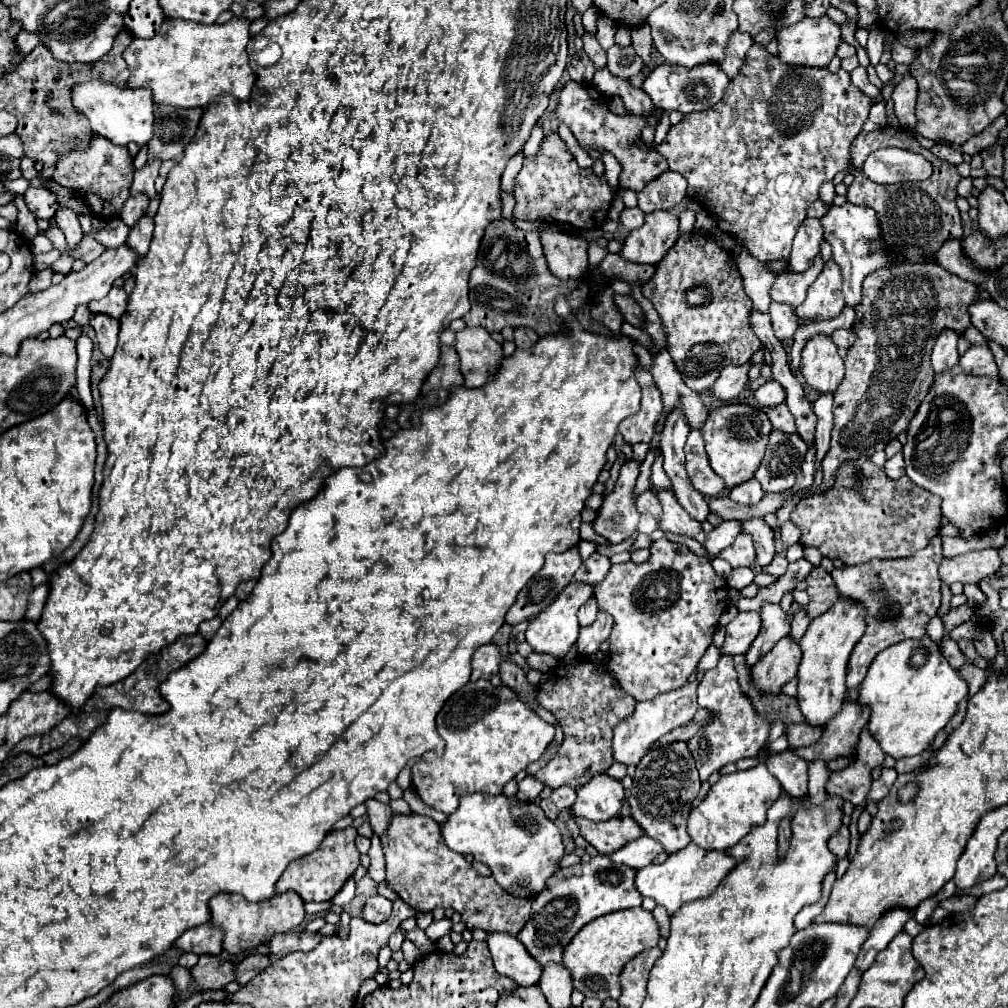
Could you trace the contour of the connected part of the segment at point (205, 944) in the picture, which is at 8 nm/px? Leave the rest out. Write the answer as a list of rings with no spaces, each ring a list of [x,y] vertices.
[[[212,922],[200,924],[198,928],[186,930],[178,940],[176,946],[184,952],[194,954],[220,954],[222,952],[222,930],[216,928]]]

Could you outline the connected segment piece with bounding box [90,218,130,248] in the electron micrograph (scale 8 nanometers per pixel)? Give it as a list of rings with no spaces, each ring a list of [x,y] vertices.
[[[122,218],[110,220],[102,232],[90,232],[90,236],[94,236],[96,240],[102,240],[102,244],[104,244],[106,248],[122,246],[122,244],[126,242],[128,234],[130,234],[130,226],[126,226],[126,224],[122,222]]]

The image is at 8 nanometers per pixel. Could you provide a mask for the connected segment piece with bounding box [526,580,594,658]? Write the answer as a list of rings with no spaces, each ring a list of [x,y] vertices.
[[[572,580],[568,584],[568,588],[564,588],[558,598],[548,606],[544,608],[528,626],[526,630],[526,642],[536,650],[536,652],[548,652],[548,654],[554,654],[556,658],[562,658],[566,656],[566,652],[570,650],[570,646],[578,640],[578,608],[592,596],[592,586],[588,584],[582,584],[582,582],[576,582]]]

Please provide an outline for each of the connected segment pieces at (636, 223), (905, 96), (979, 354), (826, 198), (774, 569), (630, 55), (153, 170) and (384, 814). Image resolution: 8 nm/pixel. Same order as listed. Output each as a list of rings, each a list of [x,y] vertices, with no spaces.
[[[624,208],[620,212],[620,224],[628,230],[636,230],[644,224],[644,212],[640,208]]]
[[[908,74],[902,78],[902,82],[894,88],[892,100],[894,100],[894,110],[900,120],[900,126],[910,130],[916,126],[916,116],[914,116],[914,106],[916,106],[916,80]]]
[[[970,346],[966,354],[960,358],[960,366],[964,372],[974,376],[998,376],[998,366],[988,346]]]
[[[824,182],[822,188],[819,190],[819,199],[824,201],[830,208],[833,205],[835,196],[836,192],[834,192],[834,182]]]
[[[778,554],[778,556],[772,560],[772,564],[770,564],[768,568],[762,568],[762,570],[764,570],[764,572],[768,572],[768,574],[776,574],[776,576],[782,576],[782,574],[786,572],[786,568],[788,568],[788,560],[786,560],[786,556]]]
[[[614,44],[608,50],[608,68],[612,74],[616,74],[620,78],[632,78],[644,68],[644,62],[632,46],[622,48],[622,46]]]
[[[154,160],[152,164],[146,164],[144,168],[136,170],[134,172],[134,182],[132,182],[132,196],[138,194],[138,192],[144,192],[148,194],[150,198],[156,196],[156,190],[154,190],[154,180],[158,176],[158,168],[160,168],[160,160]]]
[[[366,800],[366,806],[368,806],[368,820],[374,828],[374,832],[378,836],[382,836],[382,832],[386,832],[388,824],[390,824],[390,816],[394,816],[394,812],[390,810],[388,804],[382,804],[378,800]]]

